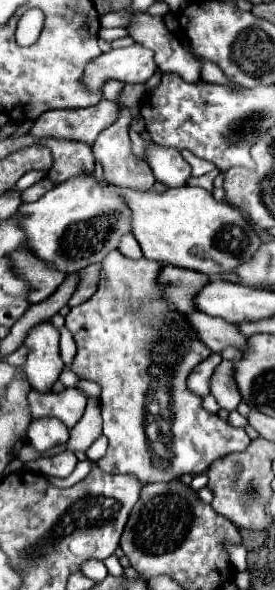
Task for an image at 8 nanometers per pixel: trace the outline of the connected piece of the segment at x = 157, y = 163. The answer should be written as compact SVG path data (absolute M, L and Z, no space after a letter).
M147 138L147 164L151 166L157 182L165 184L167 188L185 186L191 178L191 166L181 158L179 150L157 146Z

